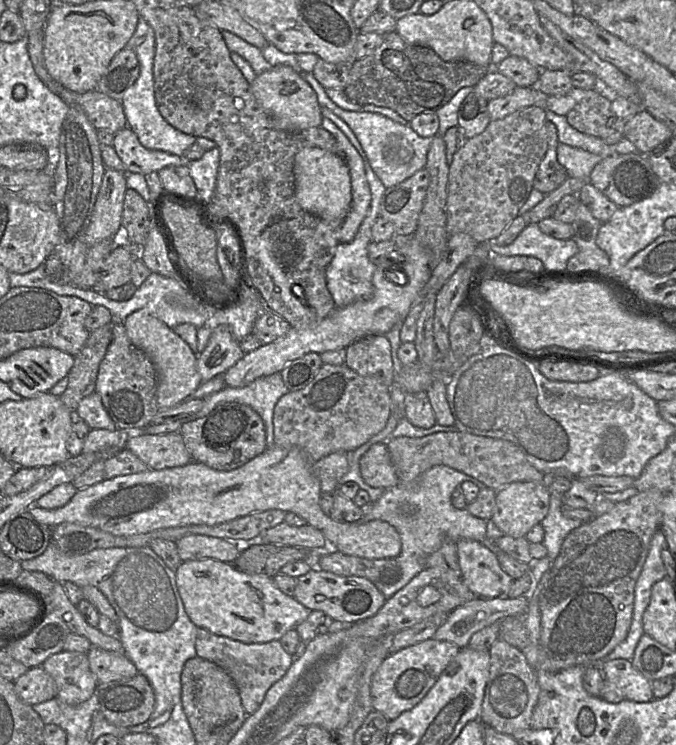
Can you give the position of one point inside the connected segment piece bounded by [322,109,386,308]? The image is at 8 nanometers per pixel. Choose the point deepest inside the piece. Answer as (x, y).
(349, 275)

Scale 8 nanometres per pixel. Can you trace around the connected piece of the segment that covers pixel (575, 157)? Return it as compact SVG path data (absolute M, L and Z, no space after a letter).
M559 142L557 159L566 169L569 178L588 181L591 171L603 160L603 157Z

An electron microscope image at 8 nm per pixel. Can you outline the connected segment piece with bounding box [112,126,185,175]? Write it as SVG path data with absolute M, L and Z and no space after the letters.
M128 126L114 135L112 147L126 170L137 174L146 175L168 166L185 164L180 156L143 147Z

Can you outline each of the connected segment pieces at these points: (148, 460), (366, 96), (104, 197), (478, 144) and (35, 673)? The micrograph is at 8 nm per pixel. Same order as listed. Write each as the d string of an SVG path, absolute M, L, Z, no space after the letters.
M179 431L133 435L127 440L125 448L153 470L179 467L192 461Z
M392 31L384 35L383 42L372 54L352 63L344 92L347 98L356 104L389 108L410 122L418 114L436 112L460 89L475 87L491 71L491 67L479 66L468 61L444 61L433 49L409 43L396 31Z
M106 168L84 234L84 242L87 245L112 239L114 235L121 234L121 217L126 190L124 173Z
M531 105L502 119L492 120L482 133L467 139L454 154L449 164L446 199L448 237L455 233L465 233L473 237L478 244L488 244L494 242L519 215L519 209L530 195L536 171L548 148L545 115L545 109Z
M42 666L29 668L14 682L14 689L19 700L31 706L57 696L55 682Z

